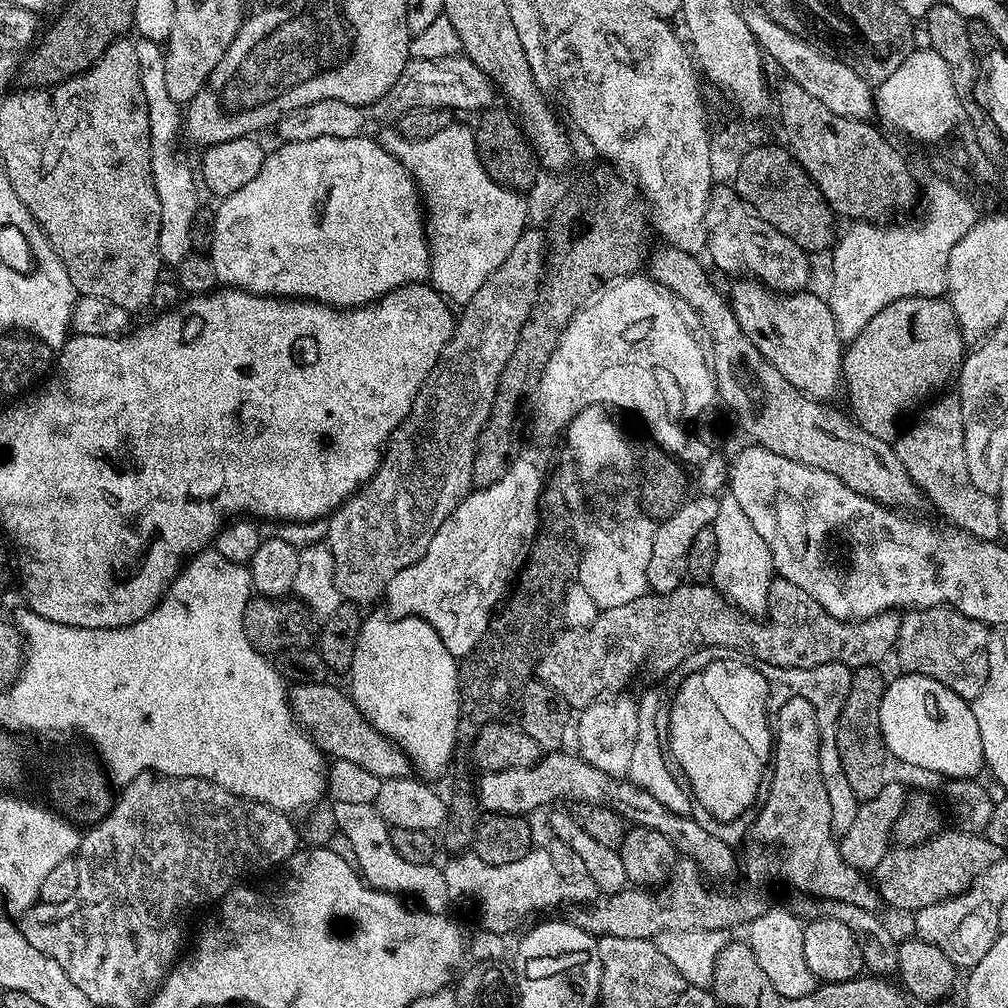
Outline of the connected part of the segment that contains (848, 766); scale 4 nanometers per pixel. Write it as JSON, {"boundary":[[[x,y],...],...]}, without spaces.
{"boundary":[[[876,666],[855,669],[852,673],[849,693],[846,694],[841,713],[837,720],[838,758],[844,767],[846,779],[850,782],[850,790],[854,790],[854,798],[858,802],[875,798],[884,789],[884,760],[886,749],[882,730],[880,729],[880,707],[882,694],[886,687],[886,676]]]}

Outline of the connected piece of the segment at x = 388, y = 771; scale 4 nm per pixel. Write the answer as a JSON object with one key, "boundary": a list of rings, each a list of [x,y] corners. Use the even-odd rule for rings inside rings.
{"boundary":[[[332,682],[322,684],[292,684],[288,704],[296,723],[311,735],[325,757],[346,760],[362,766],[380,780],[393,780],[409,775],[413,771],[411,760],[386,734],[374,730],[370,722],[358,710],[347,691],[335,688]]]}

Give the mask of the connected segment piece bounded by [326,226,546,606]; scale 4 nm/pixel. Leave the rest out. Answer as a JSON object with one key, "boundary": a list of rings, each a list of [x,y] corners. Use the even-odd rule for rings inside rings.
{"boundary":[[[535,226],[529,227],[514,242],[514,250],[486,282],[482,290],[474,294],[472,301],[463,305],[461,314],[456,320],[456,329],[448,345],[442,350],[434,370],[420,387],[416,400],[411,406],[410,414],[399,426],[396,433],[388,439],[384,450],[384,459],[380,468],[372,475],[371,480],[353,494],[347,502],[340,505],[331,516],[327,517],[328,535],[326,543],[336,567],[336,585],[345,601],[357,606],[365,606],[371,600],[380,600],[386,586],[398,570],[406,570],[430,546],[438,526],[450,518],[452,511],[458,507],[465,496],[473,491],[474,454],[477,450],[477,438],[482,426],[490,414],[498,378],[514,354],[518,334],[538,298],[540,283],[544,280],[546,267],[546,236]]]}

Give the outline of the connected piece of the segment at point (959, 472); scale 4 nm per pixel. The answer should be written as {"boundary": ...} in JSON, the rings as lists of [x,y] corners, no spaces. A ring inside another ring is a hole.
{"boundary":[[[948,394],[937,395],[919,413],[921,416],[896,437],[896,453],[898,458],[902,458],[902,466],[906,466],[906,474],[910,474],[926,500],[948,519],[945,521],[980,540],[995,541],[1000,536],[999,499],[990,494],[982,494],[982,490],[970,482],[970,470],[966,470],[962,402],[959,395],[944,395]]]}

